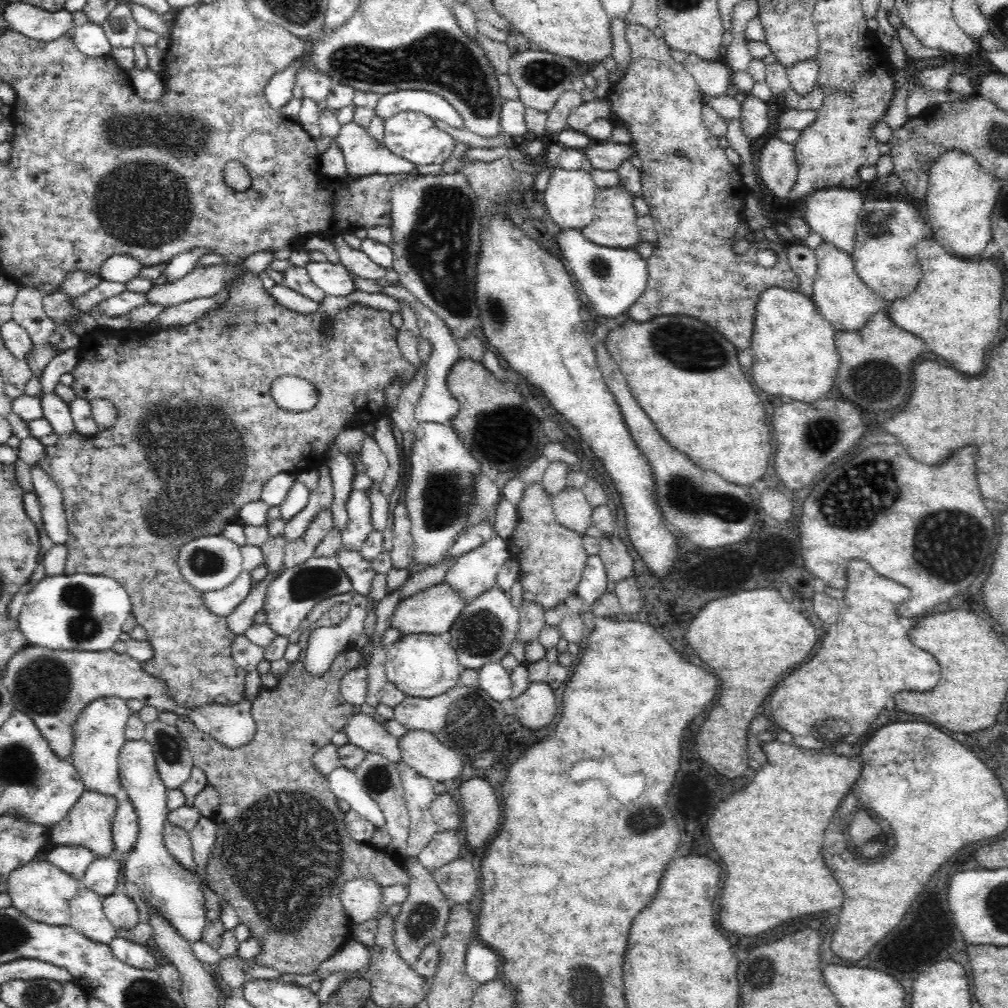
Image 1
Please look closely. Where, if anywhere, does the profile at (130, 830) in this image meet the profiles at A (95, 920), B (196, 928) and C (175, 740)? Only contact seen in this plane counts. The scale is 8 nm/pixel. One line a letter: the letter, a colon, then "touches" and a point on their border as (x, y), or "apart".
A: apart
B: touches (136, 818)
C: apart

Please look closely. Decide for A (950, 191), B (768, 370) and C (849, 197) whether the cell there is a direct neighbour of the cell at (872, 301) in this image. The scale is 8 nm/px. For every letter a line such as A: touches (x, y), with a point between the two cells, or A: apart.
A: apart
B: touches (821, 314)
C: touches (836, 247)

